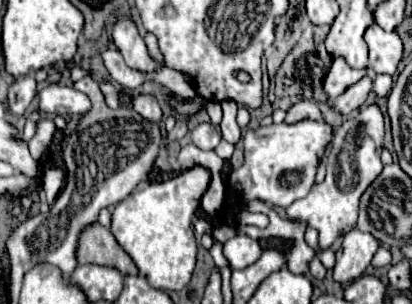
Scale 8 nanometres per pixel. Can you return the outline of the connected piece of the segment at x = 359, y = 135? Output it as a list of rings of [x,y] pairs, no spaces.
[[[378,105],[360,107],[358,113],[346,117],[334,133],[332,149],[326,161],[326,179],[320,185],[314,185],[308,197],[294,201],[286,209],[290,219],[306,221],[308,227],[318,229],[320,251],[328,251],[342,231],[350,231],[356,225],[360,195],[382,173],[380,153],[384,149],[384,115]]]

